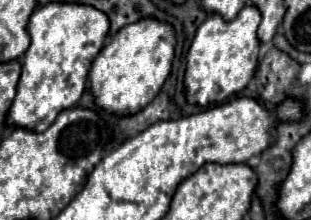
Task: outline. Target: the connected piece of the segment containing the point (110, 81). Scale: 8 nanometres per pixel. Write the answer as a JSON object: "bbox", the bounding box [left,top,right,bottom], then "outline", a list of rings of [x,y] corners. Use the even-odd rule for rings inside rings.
{"bbox":[88,18,176,116],"outline":[[[144,18],[142,22],[134,22],[134,26],[118,30],[112,42],[106,42],[96,60],[92,60],[88,72],[94,104],[114,116],[132,116],[140,112],[160,92],[164,80],[168,78],[174,58],[174,44],[176,38],[172,26],[152,18]]]}

